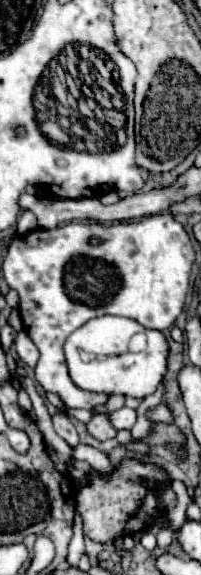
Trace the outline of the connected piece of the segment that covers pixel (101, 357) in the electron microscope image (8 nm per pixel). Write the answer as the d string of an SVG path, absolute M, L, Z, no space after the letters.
M119 316L91 318L65 342L69 374L79 388L133 398L145 398L157 390L167 374L167 356L169 346L159 330L147 330L135 320Z

